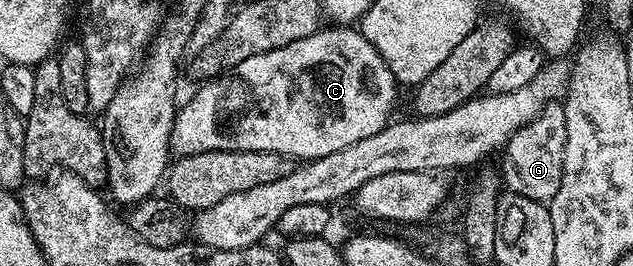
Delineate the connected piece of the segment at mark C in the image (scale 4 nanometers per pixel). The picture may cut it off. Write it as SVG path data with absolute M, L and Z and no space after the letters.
M328 25L282 49L246 57L227 73L197 87L196 96L177 110L172 126L170 151L176 157L211 151L265 151L297 161L326 157L326 153L338 153L354 141L374 137L388 126L398 90L382 53L352 25Z

